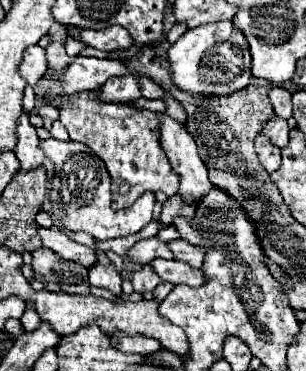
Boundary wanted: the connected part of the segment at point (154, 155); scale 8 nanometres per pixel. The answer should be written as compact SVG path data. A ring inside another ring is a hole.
M81 92L69 100L69 106L61 106L59 118L69 132L69 138L89 146L107 166L111 176L113 208L129 208L143 192L165 192L167 196L177 194L179 178L169 166L165 152L157 138L157 114L141 108L133 108L123 102L99 102L95 92Z

